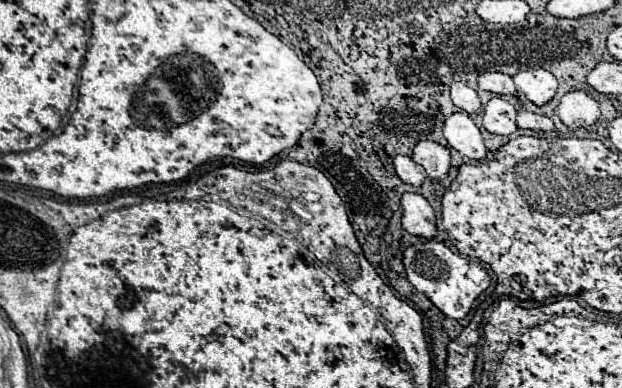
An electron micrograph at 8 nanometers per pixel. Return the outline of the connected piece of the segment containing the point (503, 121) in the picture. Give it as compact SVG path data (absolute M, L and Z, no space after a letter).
M491 97L483 109L483 127L497 135L511 135L517 131L517 109L505 97Z

